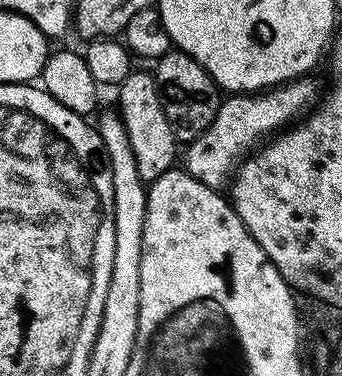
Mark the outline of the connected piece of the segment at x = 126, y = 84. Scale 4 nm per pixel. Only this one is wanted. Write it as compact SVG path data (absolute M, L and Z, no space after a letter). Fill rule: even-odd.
M133 69L122 81L118 88L120 104L118 110L122 117L122 125L126 125L126 137L130 137L130 149L134 149L134 161L138 165L138 173L145 184L151 185L162 173L173 170L178 159L178 144L176 134L166 121L164 101L160 97L160 90L156 84L155 74L151 70L140 71Z

